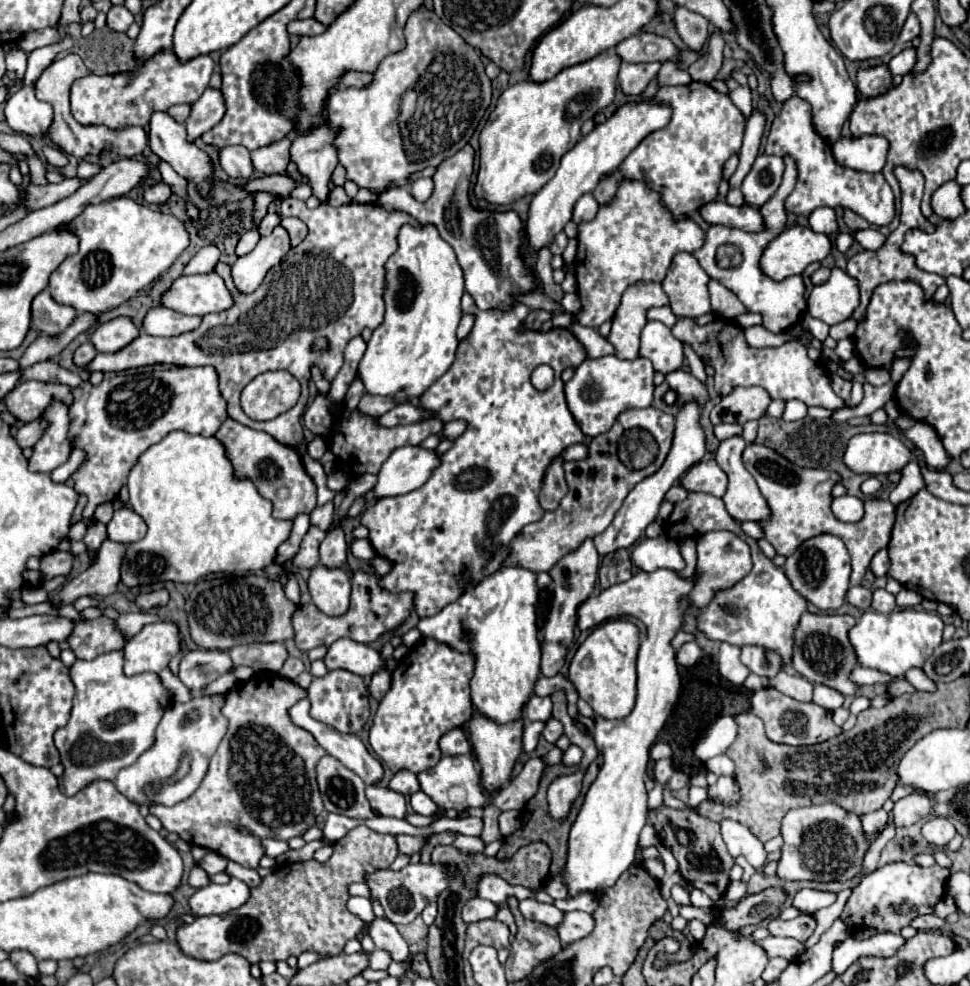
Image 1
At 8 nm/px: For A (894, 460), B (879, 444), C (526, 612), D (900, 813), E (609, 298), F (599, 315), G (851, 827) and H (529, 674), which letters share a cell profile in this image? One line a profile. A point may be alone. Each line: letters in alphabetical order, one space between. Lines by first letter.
A B
C H
D
E F
G

